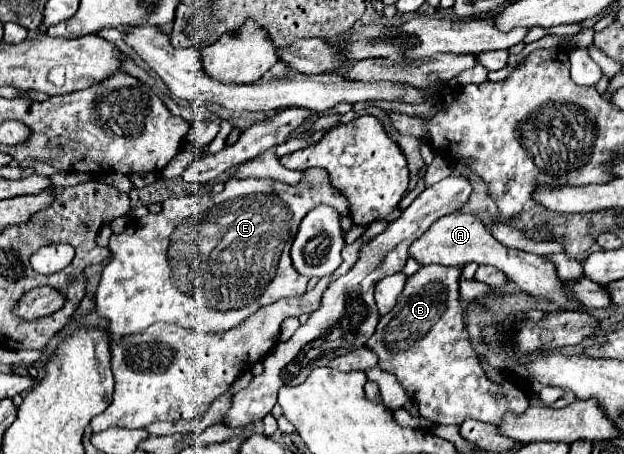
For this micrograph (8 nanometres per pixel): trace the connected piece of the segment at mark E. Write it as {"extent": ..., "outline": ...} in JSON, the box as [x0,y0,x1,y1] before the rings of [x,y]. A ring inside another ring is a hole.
{"extent":[96,167,350,337],"outline":[[[312,167],[302,171],[302,175],[304,177],[302,183],[298,183],[298,187],[290,187],[286,183],[272,181],[272,179],[254,179],[254,177],[230,179],[226,181],[222,193],[167,199],[162,203],[162,210],[159,213],[148,213],[146,217],[128,225],[122,233],[112,233],[108,243],[112,261],[104,267],[96,289],[96,309],[108,331],[116,337],[124,337],[136,331],[144,331],[156,321],[178,323],[180,327],[186,329],[202,327],[208,333],[228,331],[264,305],[270,305],[284,297],[302,295],[306,291],[308,277],[296,273],[290,259],[290,247],[300,227],[300,219],[306,215],[306,211],[310,211],[318,203],[332,205],[336,211],[340,211],[340,215],[350,215],[346,197],[336,187],[332,187],[330,177],[326,175],[324,169]],[[208,211],[210,211],[210,221],[214,223],[212,225],[214,231],[210,231],[210,223],[202,223],[200,219]]]}

